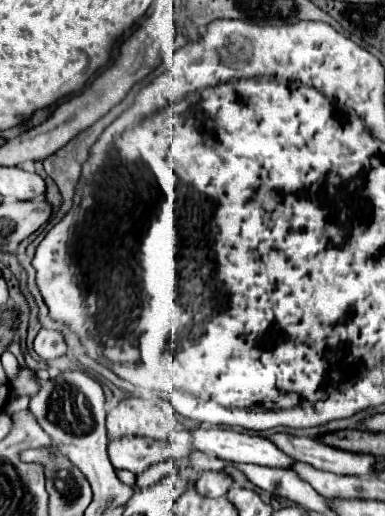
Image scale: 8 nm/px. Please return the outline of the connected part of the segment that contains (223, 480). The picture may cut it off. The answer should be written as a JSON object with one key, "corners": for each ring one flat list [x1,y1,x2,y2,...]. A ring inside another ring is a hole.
{"corners":[[206,470,206,472,200,472,196,480,196,488,206,498,218,498,218,496,226,496,232,482,234,482,232,476,226,474,224,470,216,470,216,472]]}

